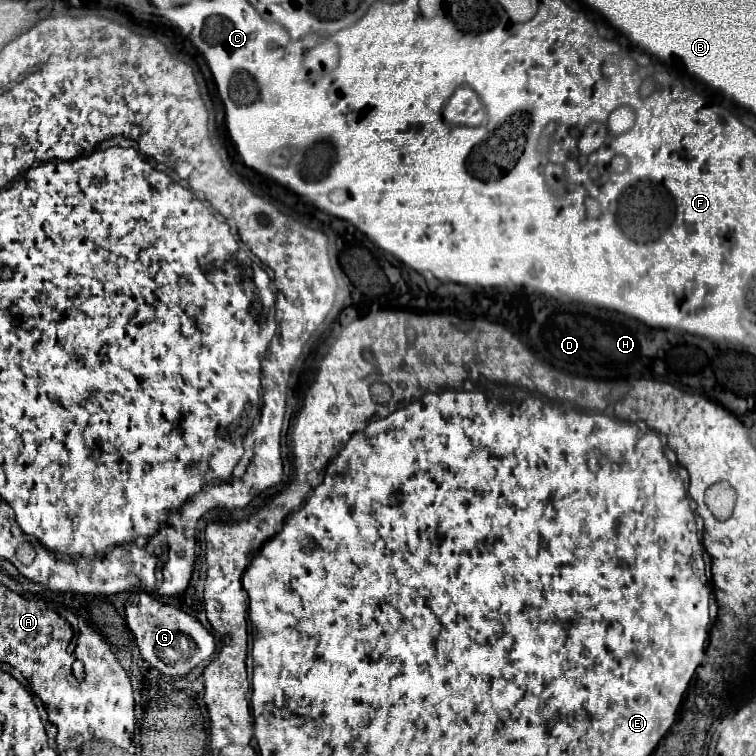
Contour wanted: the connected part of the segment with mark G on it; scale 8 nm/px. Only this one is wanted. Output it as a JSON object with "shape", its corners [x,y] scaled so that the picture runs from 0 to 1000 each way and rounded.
{"shape":[[[180,783],[167,796],[167,825],[188,862],[188,870],[220,894],[246,894],[262,878],[278,873],[286,862],[283,841],[246,810],[214,799],[193,783]]]}

